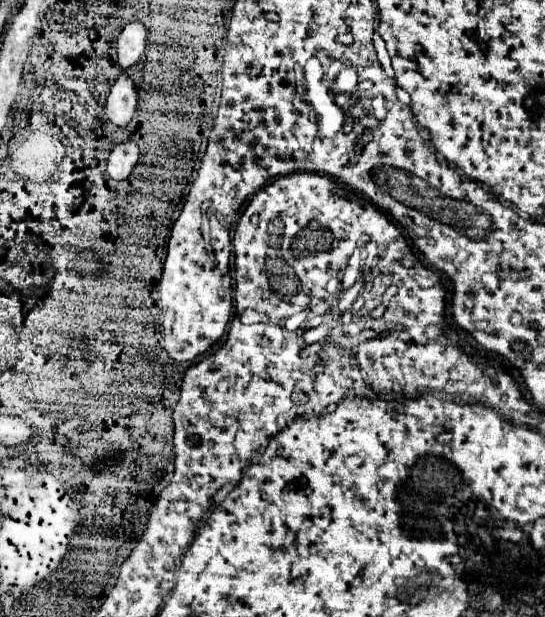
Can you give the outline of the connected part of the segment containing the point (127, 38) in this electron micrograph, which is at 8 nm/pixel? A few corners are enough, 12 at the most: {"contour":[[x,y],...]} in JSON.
{"contour":[[128,23],[116,41],[122,71],[146,49],[144,25]]}

